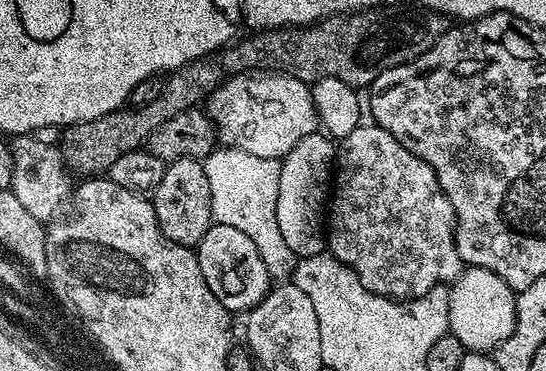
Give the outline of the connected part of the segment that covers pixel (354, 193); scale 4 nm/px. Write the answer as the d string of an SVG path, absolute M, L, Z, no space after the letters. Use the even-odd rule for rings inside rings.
M378 125L373 127L358 126L344 139L338 140L337 158L333 172L333 194L329 199L329 218L325 223L326 231L327 243L331 246L328 247L329 254L337 261L344 263L349 269L353 269L353 273L357 273L357 277L361 281L361 285L365 285L365 289L369 289L375 295L385 295L389 299L400 301L416 299L429 293L434 287L454 283L459 278L459 274L465 270L463 259L455 248L453 205L449 205L449 197L445 197L445 193L437 181L437 173L433 173L431 166L425 161L421 161L421 157L409 153L409 149L405 149L405 145L401 145L401 141L397 141L397 137L393 137L384 127Z

